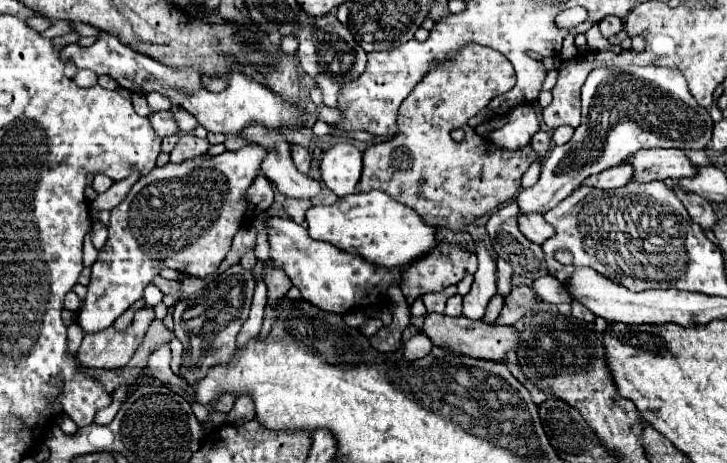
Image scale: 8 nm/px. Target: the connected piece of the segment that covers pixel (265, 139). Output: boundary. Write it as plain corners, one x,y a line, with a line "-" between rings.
258,124
248,126
242,132
242,138
248,142
256,142
268,150
268,156
262,162
262,172
270,182
276,184
276,188
288,196
298,200
314,200
322,194
322,184
312,180
310,176
302,176
292,158
290,158
290,146
282,138
278,130
270,132

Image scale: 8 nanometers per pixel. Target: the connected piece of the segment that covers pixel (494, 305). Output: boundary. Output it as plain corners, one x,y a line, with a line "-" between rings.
494,296
494,298
488,302
488,306
486,306
486,314
484,314
482,322
492,324
492,322
496,322
498,314
500,314
500,298
498,298
498,296

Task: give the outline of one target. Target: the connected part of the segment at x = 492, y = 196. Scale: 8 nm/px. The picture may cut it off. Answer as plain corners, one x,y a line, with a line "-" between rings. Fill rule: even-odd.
462,46
448,60
436,62
402,102
396,136
364,152
362,190
382,190
414,208
430,226
446,226
452,230
464,230
474,218
512,200
520,190
522,174
538,156
530,146
516,152
498,150
466,122
486,108
494,96
512,90
514,84
516,78
510,60
488,46
-
452,128
466,132
462,142
450,138

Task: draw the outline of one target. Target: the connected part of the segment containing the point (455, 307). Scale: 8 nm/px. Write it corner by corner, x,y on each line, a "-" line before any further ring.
460,294
450,296
446,302
446,314
448,316
460,316
460,310
462,310
462,296

